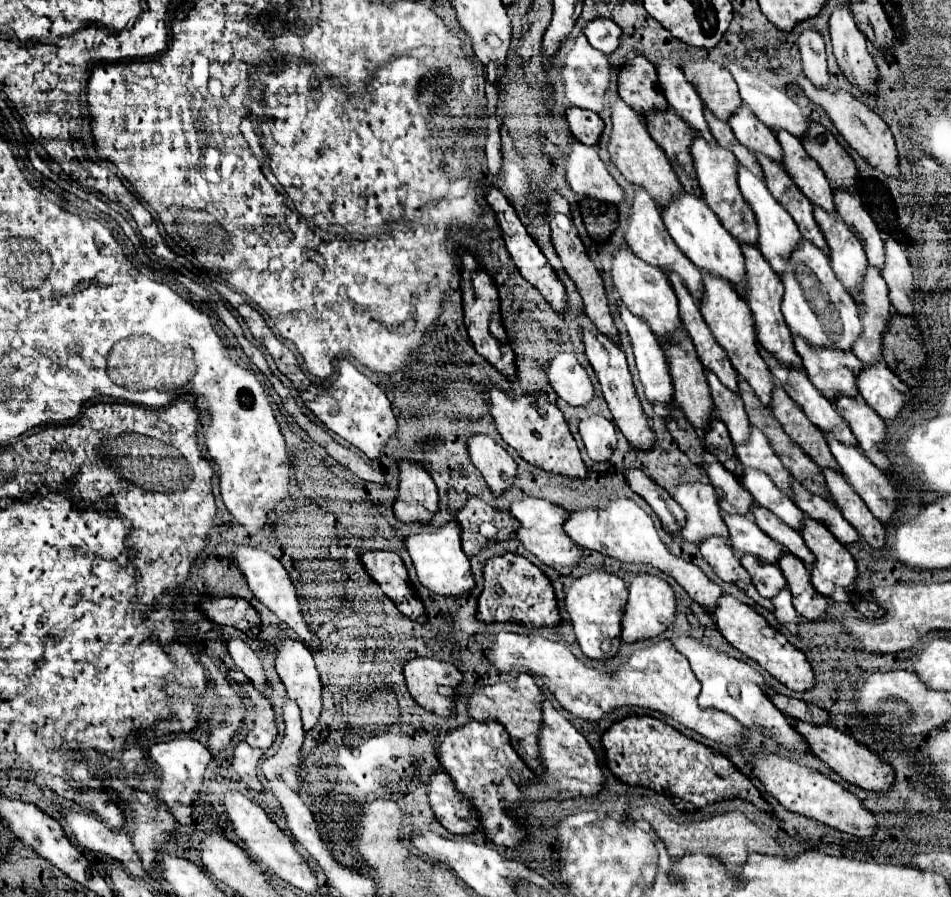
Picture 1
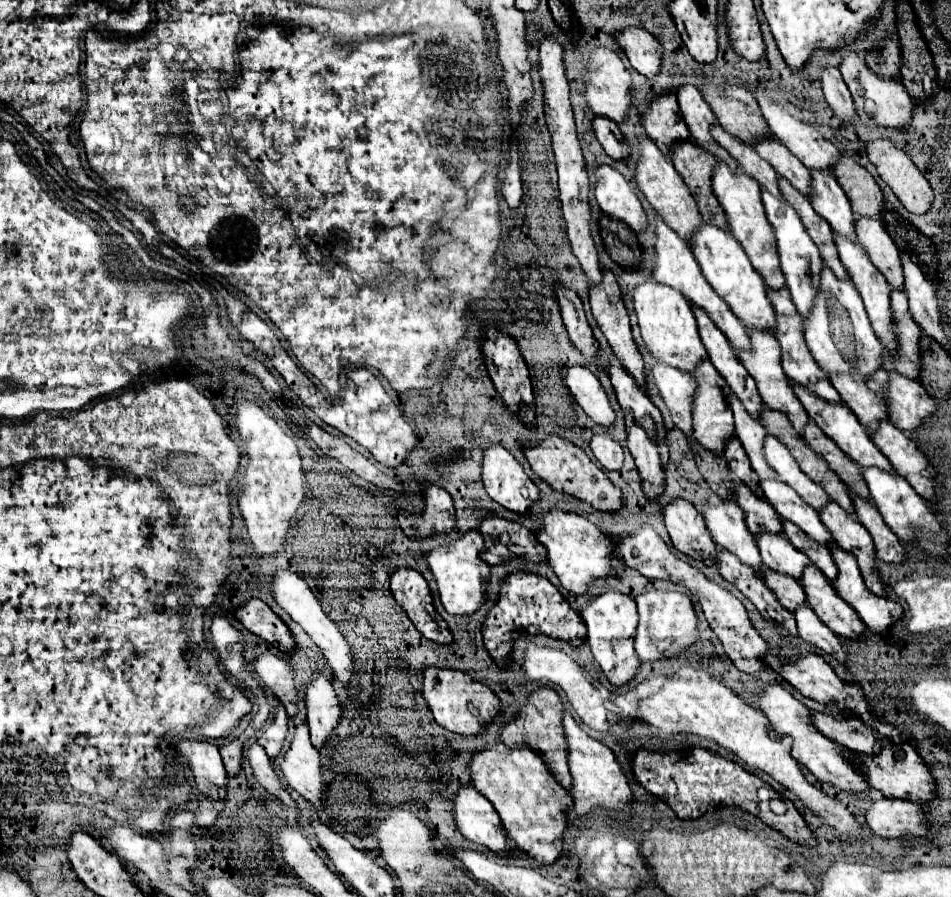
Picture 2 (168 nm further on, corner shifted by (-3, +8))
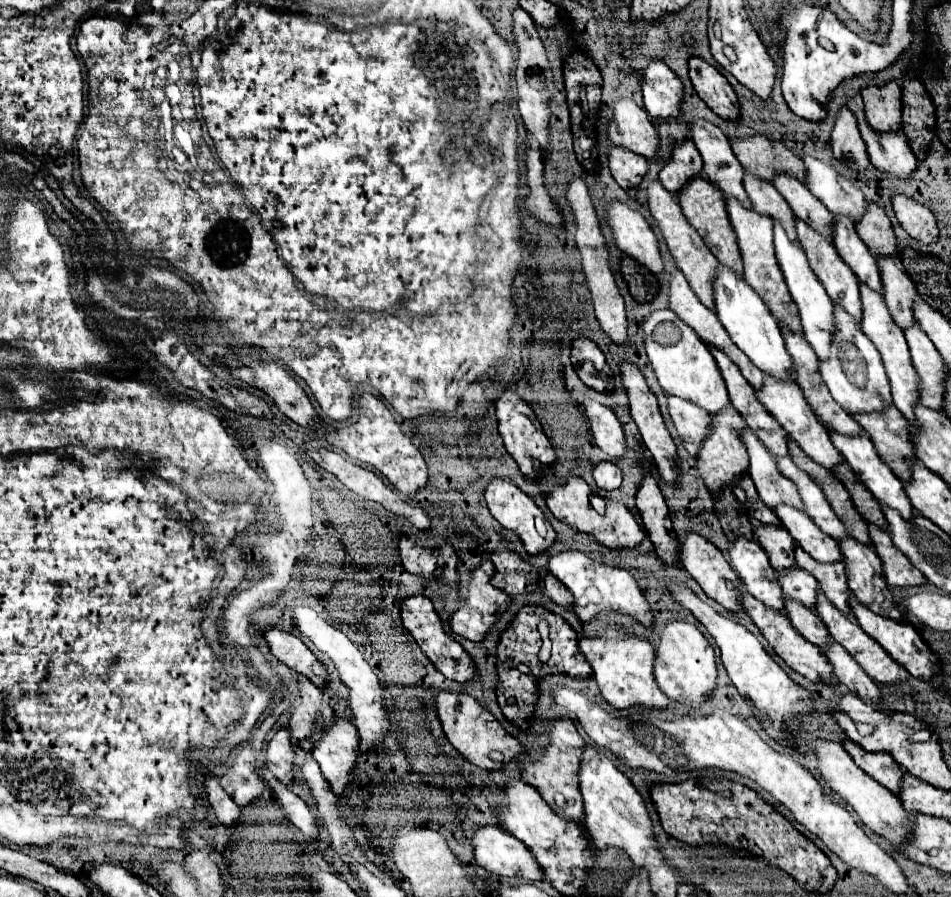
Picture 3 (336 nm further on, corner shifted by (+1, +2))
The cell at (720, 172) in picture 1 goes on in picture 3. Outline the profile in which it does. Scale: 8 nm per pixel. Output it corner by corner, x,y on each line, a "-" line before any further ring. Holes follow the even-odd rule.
725,196
725,204
727,204
729,218
731,218
731,226
737,234
745,282
749,282
749,286
761,294
763,302
767,304
771,314
777,318
777,322
783,322
793,332
801,334
801,324
797,318
797,306
793,306
793,300
789,298
785,278
781,278
781,270
777,270
777,258
773,254
773,220
769,216
763,216
763,214
757,214
755,210
745,208
737,198

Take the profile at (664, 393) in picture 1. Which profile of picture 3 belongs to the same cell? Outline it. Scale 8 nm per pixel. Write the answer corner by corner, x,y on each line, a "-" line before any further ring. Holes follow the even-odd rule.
667,394
667,404
669,404
669,416
677,428
679,438
683,440
683,446
691,456
697,456
701,442
709,434
709,422
711,422
709,412
695,406
689,400
671,394

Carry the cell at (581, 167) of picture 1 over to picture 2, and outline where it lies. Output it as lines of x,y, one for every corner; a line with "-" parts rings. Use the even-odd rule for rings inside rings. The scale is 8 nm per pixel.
599,166
595,174
595,198
601,210
607,216
625,222
633,232
647,230
645,210
629,182
611,166

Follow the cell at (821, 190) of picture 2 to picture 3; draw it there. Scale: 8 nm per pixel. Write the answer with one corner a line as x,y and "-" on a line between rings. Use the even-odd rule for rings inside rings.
839,216
833,222
833,246
837,248
839,256
855,272
855,276
859,280
869,284
873,290
881,292
881,278
879,278
877,260
869,252
869,248
861,242
861,238
857,236
853,222
845,216

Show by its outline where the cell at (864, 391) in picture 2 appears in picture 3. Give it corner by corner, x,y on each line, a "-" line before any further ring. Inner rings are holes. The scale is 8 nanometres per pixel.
889,406
883,412
851,414
861,424
865,434
875,444
879,458
893,470
901,480
909,478
909,458
915,458
913,446
909,446
909,422
895,408

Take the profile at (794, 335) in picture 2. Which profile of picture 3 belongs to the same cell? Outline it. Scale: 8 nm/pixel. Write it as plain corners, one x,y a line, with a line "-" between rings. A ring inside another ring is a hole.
781,324
781,334
783,334
783,338
785,338
787,352
789,352
791,360
793,360
793,378
795,378
795,382
799,384
799,388
803,390
805,400
807,400
807,404
811,406
811,410
817,414
817,418
819,418
821,422
825,422
831,430
839,430
839,434
861,434
863,428
831,398
827,386
821,382
821,376
817,374
817,362
819,362
819,358
817,358
815,350
809,346
809,342
805,342
805,338
803,338
801,334
789,330
785,324

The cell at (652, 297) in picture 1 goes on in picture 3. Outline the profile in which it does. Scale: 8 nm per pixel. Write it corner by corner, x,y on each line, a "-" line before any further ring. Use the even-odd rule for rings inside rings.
655,310
643,320
645,334
645,350
647,358
655,370
655,376
661,388
669,394
677,394
705,410
715,414
717,410
729,404
729,396
725,390
725,382
715,364
705,342
673,312
673,310

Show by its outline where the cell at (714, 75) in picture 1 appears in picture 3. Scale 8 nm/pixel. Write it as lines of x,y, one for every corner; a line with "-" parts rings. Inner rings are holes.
753,134
747,138
729,138
729,144
745,170
757,174
757,178
773,180
775,172
783,170
801,180
805,168
783,142
767,138
765,134

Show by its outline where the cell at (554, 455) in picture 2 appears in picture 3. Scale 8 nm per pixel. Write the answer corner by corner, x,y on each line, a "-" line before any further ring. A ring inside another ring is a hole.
569,474
565,484
553,488
551,492
545,492
545,502
549,506
549,510
553,512
555,518
567,522
569,526
581,530
581,532
587,532
589,536
597,538
597,542
609,546
609,548
633,548
637,546
641,540
643,540
643,530
641,526
637,524
637,520
633,518
633,514
627,510
627,506
619,504
619,502
613,502
613,500
605,500
605,512
597,512
591,504
591,490
589,490
589,484
581,478
581,476
575,476
575,474

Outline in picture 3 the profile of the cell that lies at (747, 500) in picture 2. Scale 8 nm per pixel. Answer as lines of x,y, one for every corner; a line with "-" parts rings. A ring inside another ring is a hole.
757,524
753,528
755,540
761,544
761,548
767,552
769,562
775,570
783,570
789,568
791,564
795,564
793,558
793,538
789,538
787,530
783,526
765,526
765,524

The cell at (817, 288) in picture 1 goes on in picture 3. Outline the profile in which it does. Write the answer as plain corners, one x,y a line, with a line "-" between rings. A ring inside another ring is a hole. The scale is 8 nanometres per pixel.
835,304
833,320
835,320
835,332
833,332
833,342
831,342
831,356
827,360
819,360
819,374
825,386
829,388
831,396
849,414
883,410
885,406
891,404
891,394
889,394
889,380
883,370
879,350
863,334
855,318
847,314
843,306

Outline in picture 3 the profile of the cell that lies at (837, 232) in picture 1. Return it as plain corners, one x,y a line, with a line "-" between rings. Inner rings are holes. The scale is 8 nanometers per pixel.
859,282
859,292
861,292
861,302
863,302
863,318
861,318
861,330
871,338
871,342
877,346
883,364
885,364
885,372
887,378
891,382
891,394
893,394
893,404
901,410
901,414
909,420
913,418
913,402
917,402
917,394
913,394
913,390
917,390
917,376
913,374
913,366
909,362
909,348
903,336
903,330
893,322
887,304
883,300
881,294
877,294
873,288
869,288
865,282

